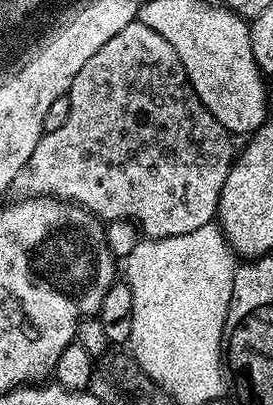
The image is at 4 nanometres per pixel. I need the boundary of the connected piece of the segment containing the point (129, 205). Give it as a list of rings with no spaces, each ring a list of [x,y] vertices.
[[[133,23],[125,26],[125,30],[121,30],[121,34],[113,34],[113,38],[109,38],[109,42],[105,42],[105,46],[101,46],[101,50],[97,50],[97,54],[93,54],[93,58],[89,58],[89,62],[85,62],[85,66],[81,66],[81,74],[77,74],[77,78],[73,78],[73,86],[67,91],[69,98],[69,118],[65,118],[63,125],[58,130],[52,132],[44,132],[40,141],[37,142],[37,148],[30,155],[28,164],[24,166],[22,172],[17,179],[17,188],[20,188],[20,193],[30,194],[31,196],[54,196],[57,200],[65,200],[69,204],[78,204],[81,208],[86,208],[87,211],[99,217],[100,221],[108,220],[130,220],[134,222],[140,233],[144,237],[152,240],[160,240],[161,238],[169,238],[177,234],[189,234],[189,230],[201,230],[201,226],[212,223],[216,219],[219,210],[219,198],[221,196],[221,186],[225,186],[225,178],[229,174],[233,163],[233,151],[231,152],[231,141],[233,136],[226,132],[221,126],[221,122],[217,122],[217,118],[213,118],[213,114],[209,114],[209,110],[201,102],[201,98],[197,98],[197,94],[191,85],[191,79],[185,74],[185,66],[181,66],[181,58],[177,58],[177,50],[173,50],[173,46],[169,46],[169,42],[165,42],[165,38],[161,38],[161,34],[157,34],[157,30],[149,30],[149,26],[141,23]]]

